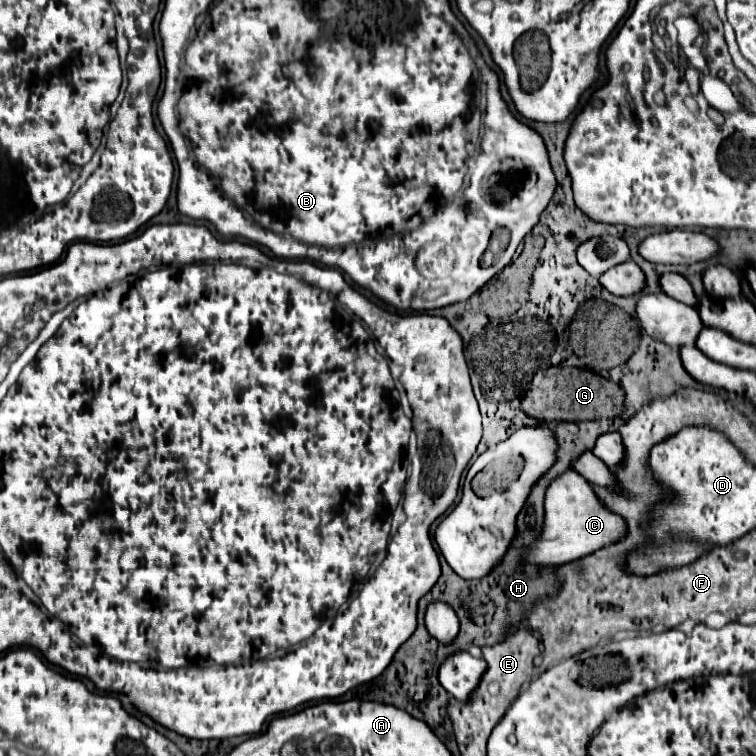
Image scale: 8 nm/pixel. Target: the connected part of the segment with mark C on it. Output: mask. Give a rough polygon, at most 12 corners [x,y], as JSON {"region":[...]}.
{"region":[[576,470],[546,492],[540,564],[568,564],[628,534]]}

